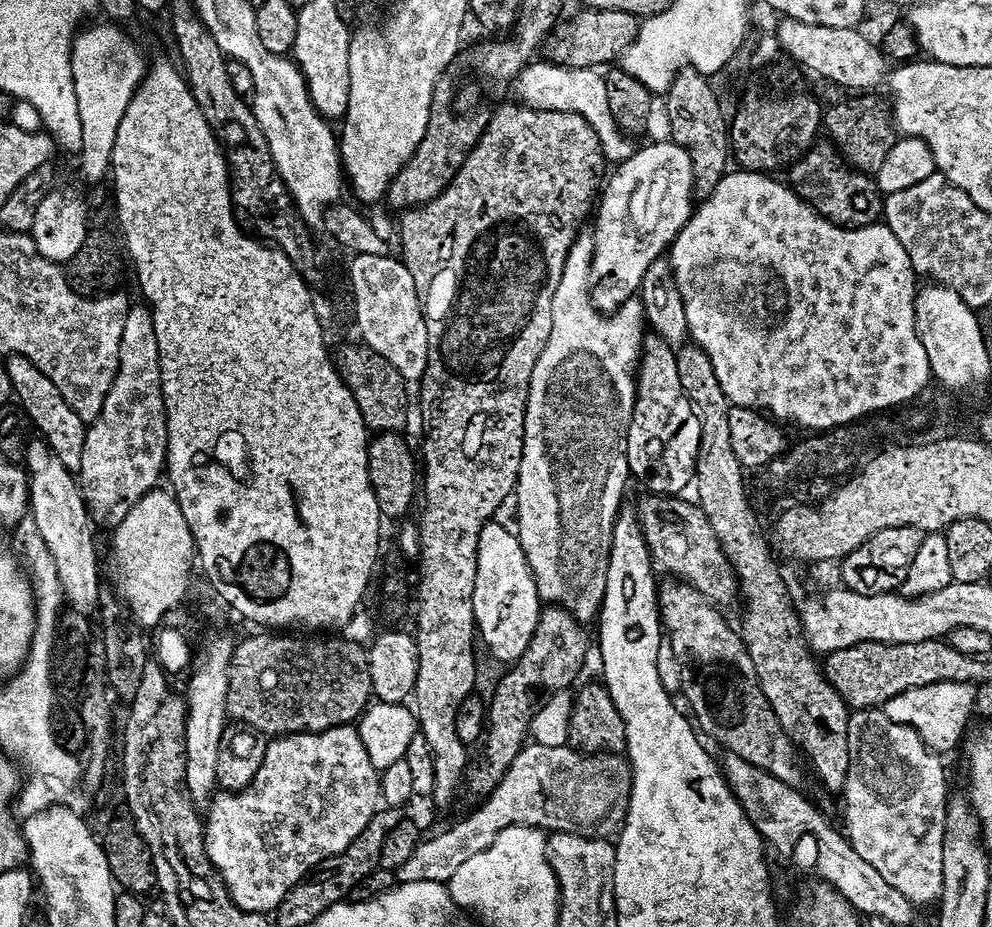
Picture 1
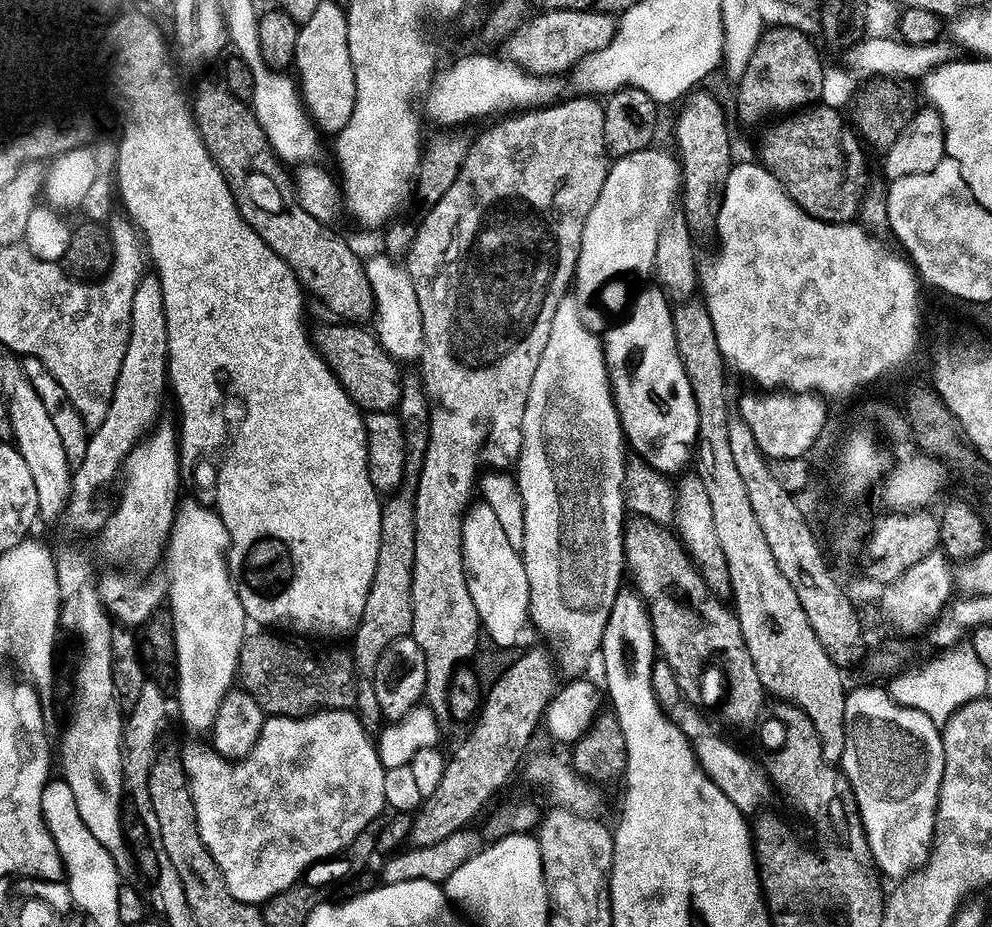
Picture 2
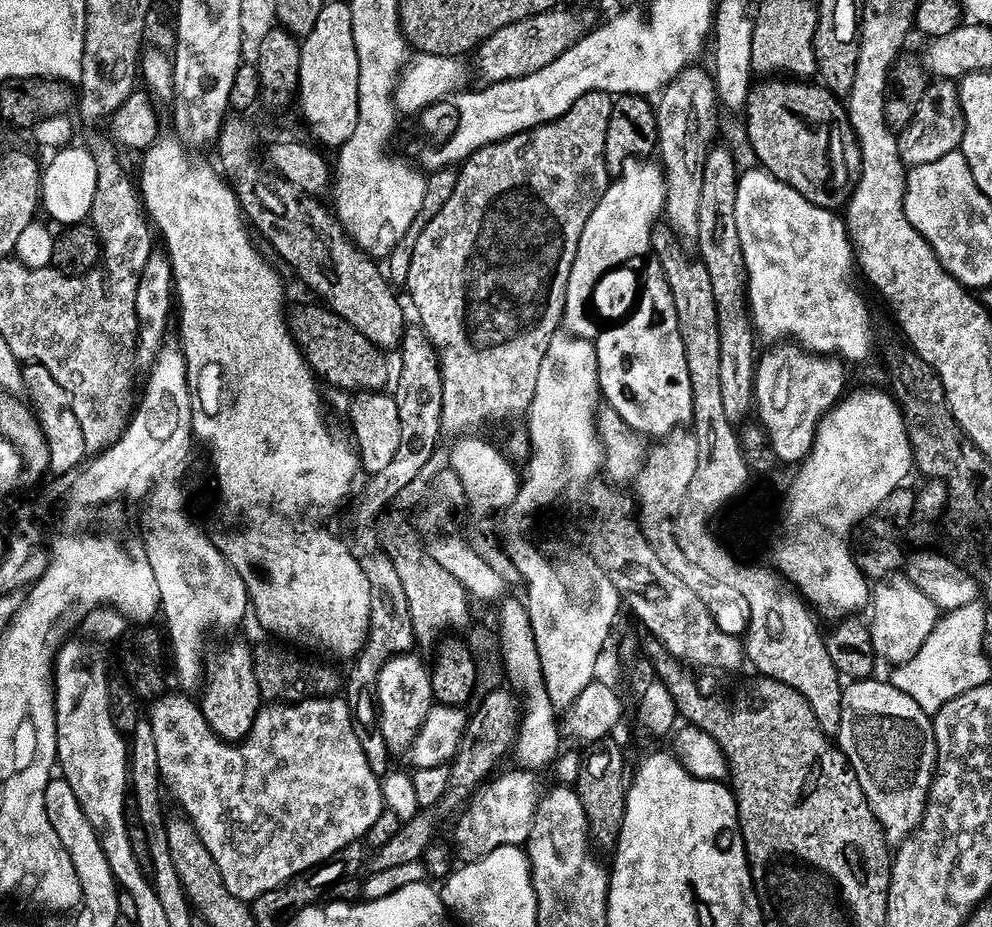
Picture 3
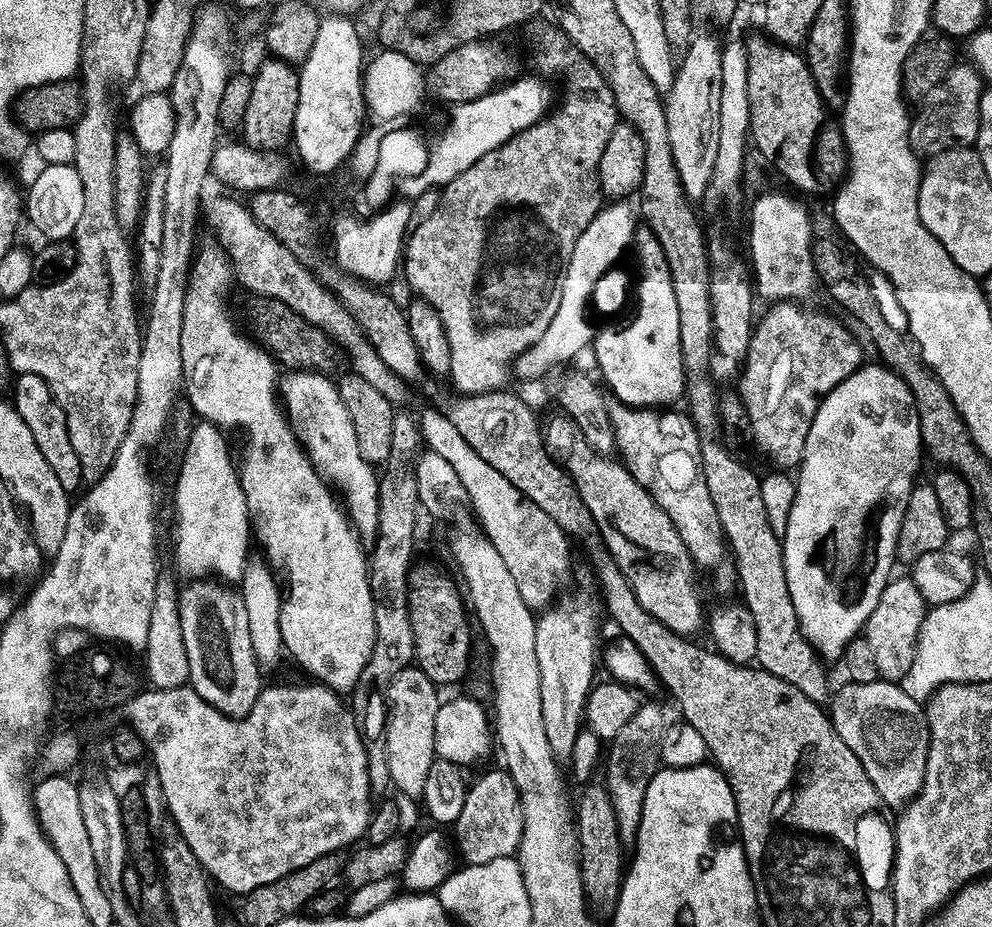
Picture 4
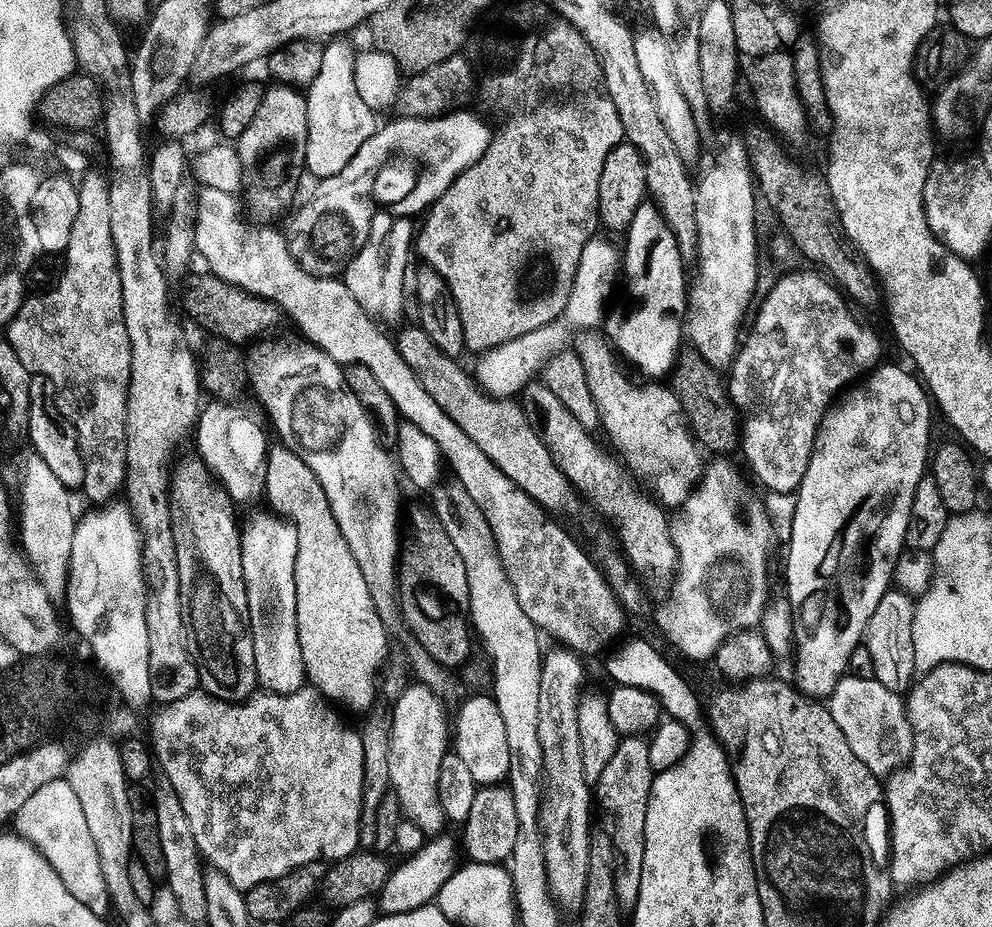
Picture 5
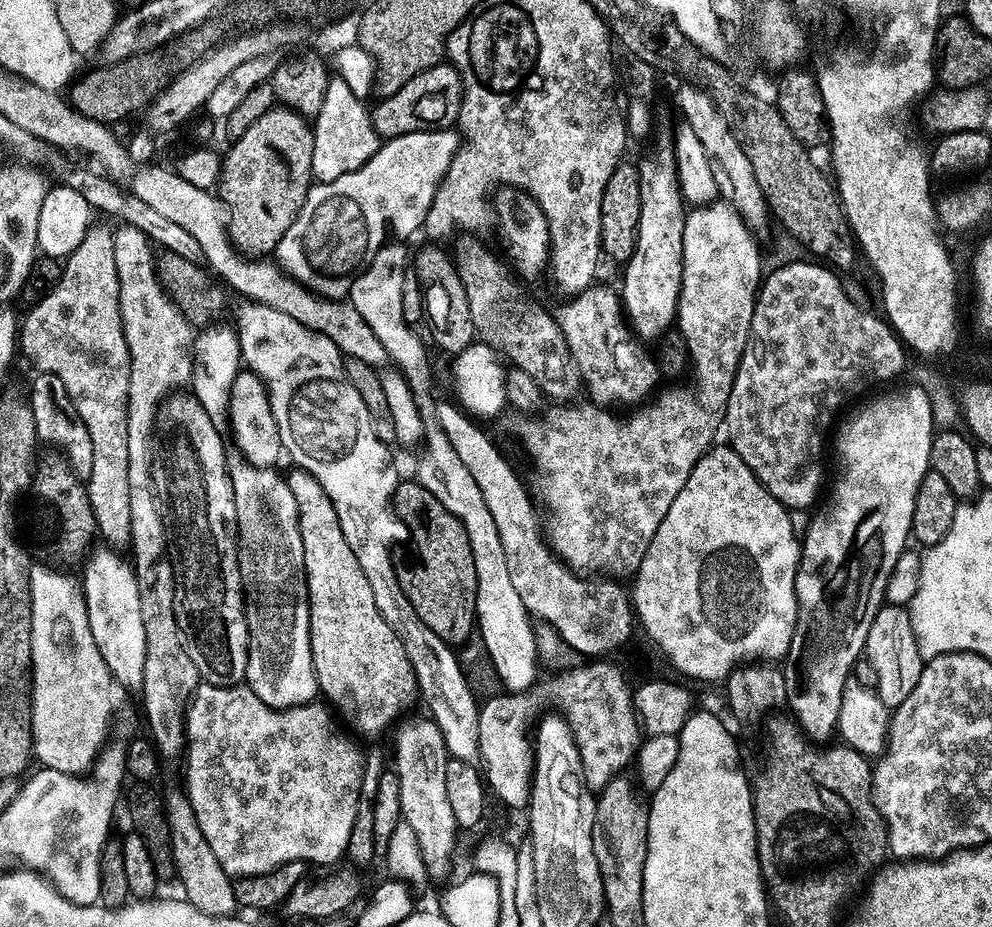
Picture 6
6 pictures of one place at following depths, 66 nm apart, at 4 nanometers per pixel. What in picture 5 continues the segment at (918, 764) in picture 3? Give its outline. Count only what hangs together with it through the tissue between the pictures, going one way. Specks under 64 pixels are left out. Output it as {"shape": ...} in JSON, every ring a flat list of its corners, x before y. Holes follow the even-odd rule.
{"shape":[[851,674,841,676,826,707,834,722,838,722,838,730,842,730,850,750,854,750,878,778,899,772,912,757,914,738,905,701,899,693,887,690,876,679,864,680]]}

